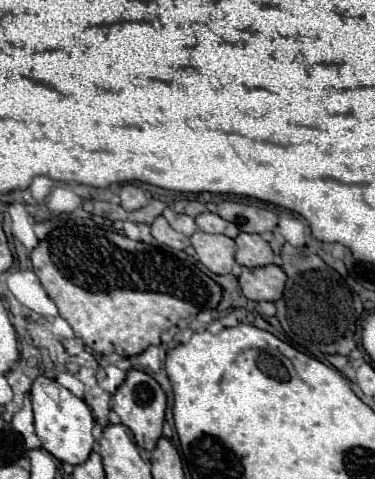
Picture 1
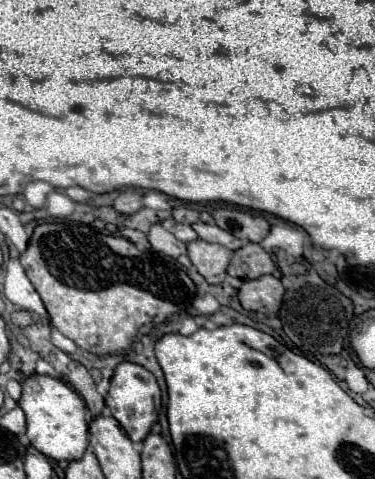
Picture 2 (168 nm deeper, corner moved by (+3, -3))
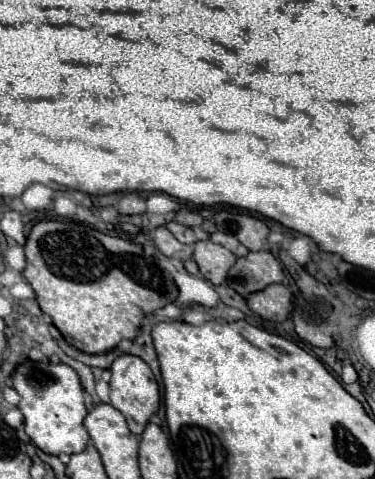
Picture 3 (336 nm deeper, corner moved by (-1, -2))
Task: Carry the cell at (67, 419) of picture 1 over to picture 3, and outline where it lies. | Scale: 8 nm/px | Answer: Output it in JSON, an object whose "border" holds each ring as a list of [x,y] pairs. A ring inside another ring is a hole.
{"border":[[[23,361],[15,367],[13,389],[21,395],[19,409],[25,417],[25,433],[31,441],[45,453],[79,453],[85,449],[89,441],[89,433],[83,427],[83,419],[87,415],[83,401],[83,387],[79,383],[79,375],[67,367],[65,363],[41,363],[41,361]]]}

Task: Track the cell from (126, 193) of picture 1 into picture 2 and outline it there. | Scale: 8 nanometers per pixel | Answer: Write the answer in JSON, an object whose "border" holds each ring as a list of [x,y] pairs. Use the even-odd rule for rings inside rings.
{"border":[[[125,188],[117,198],[113,208],[121,214],[135,214],[139,208],[143,208],[143,196],[135,188]]]}

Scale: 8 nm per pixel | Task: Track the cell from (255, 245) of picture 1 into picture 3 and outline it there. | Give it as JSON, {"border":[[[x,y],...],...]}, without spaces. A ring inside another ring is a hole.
{"border":[[[269,251],[249,253],[247,257],[237,259],[227,277],[227,285],[233,287],[241,297],[247,297],[255,291],[263,291],[265,287],[281,281],[281,263]]]}

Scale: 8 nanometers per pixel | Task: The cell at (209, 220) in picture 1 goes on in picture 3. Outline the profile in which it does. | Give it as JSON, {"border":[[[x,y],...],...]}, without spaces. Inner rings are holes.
{"border":[[[215,231],[213,235],[211,235],[211,241],[213,243],[217,243],[217,245],[223,245],[223,247],[227,247],[235,257],[243,257],[243,255],[247,255],[249,251],[247,251],[247,247],[243,247],[231,233],[221,233],[221,231]]]}

